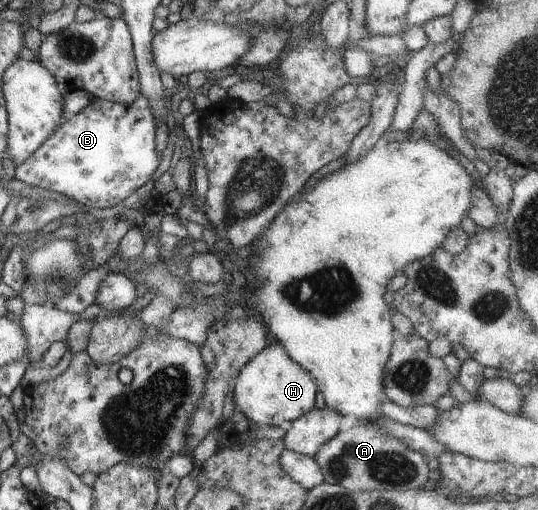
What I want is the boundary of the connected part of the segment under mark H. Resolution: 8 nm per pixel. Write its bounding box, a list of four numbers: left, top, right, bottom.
[233,340,317,426]

